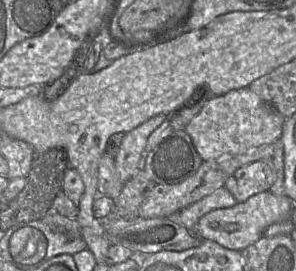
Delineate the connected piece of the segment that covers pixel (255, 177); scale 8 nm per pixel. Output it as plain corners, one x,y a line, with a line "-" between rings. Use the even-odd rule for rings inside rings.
255,161
237,169
226,180
224,188
241,203
253,195
269,191
274,182
272,167
263,161

